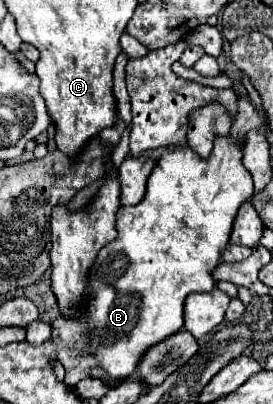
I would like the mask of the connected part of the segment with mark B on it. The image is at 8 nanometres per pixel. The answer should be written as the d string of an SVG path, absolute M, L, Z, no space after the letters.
M218 136L212 154L206 160L190 148L162 154L148 178L144 200L138 206L122 206L116 214L118 236L98 252L98 258L88 272L88 300L80 306L84 310L78 310L76 316L60 314L50 324L56 356L66 368L66 386L76 386L82 378L90 378L90 372L96 366L112 380L128 378L136 372L148 348L184 328L184 300L192 292L210 292L216 286L212 270L220 264L220 252L228 244L240 204L246 202L252 192L252 176L242 166L242 146L234 144L228 136Z

